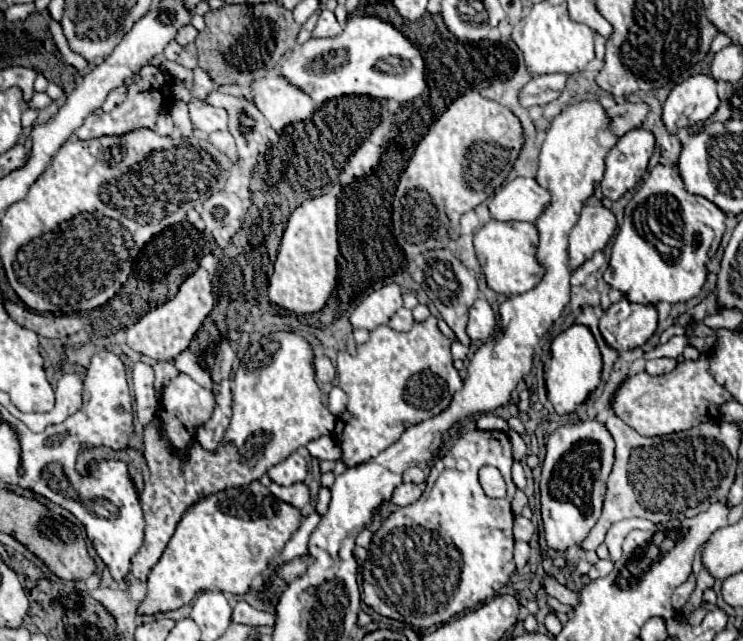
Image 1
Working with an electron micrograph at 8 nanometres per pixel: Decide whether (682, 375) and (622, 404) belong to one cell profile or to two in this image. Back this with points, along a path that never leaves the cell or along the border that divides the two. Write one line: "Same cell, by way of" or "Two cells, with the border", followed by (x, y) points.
Same cell, by way of (627, 397)

